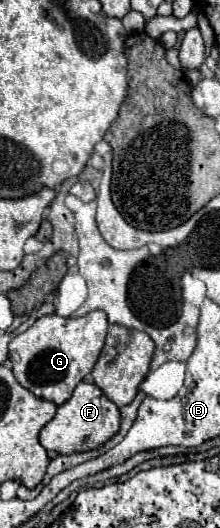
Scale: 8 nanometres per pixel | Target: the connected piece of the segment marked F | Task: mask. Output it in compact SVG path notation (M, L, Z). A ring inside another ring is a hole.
M81 382L75 388L73 396L57 408L55 418L43 426L39 440L47 452L79 454L79 452L95 450L103 446L107 440L111 440L117 434L119 424L121 424L119 408L95 384Z

